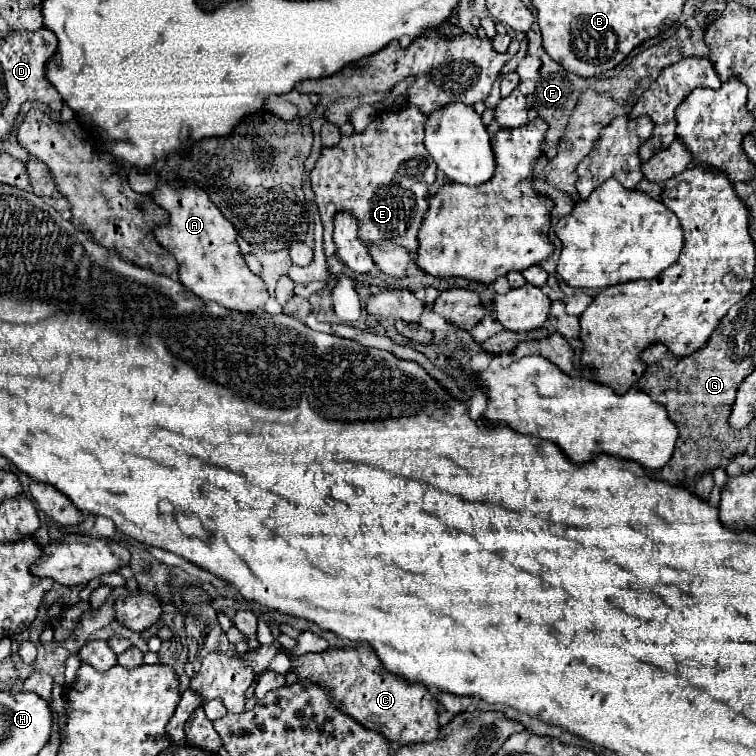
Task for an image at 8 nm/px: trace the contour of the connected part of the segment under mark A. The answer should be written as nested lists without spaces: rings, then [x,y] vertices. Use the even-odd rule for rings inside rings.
[[[160,182],[154,202],[170,214],[168,224],[154,228],[156,240],[178,260],[180,282],[190,292],[204,302],[218,302],[220,306],[236,312],[254,312],[264,308],[270,298],[266,284],[244,264],[242,252],[236,244],[236,228],[224,220],[222,212],[208,200],[206,192],[194,184],[188,184],[188,188],[174,188],[168,182]]]

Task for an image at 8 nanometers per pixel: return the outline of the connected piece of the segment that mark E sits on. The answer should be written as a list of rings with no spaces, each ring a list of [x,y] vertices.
[[[418,108],[404,110],[380,110],[376,112],[372,124],[364,132],[354,132],[352,136],[342,136],[332,148],[322,148],[322,154],[310,174],[312,190],[316,194],[316,204],[320,208],[324,224],[324,248],[326,256],[334,254],[332,242],[332,218],[340,210],[350,210],[360,220],[360,240],[364,244],[384,244],[392,242],[408,252],[418,248],[418,230],[422,226],[424,214],[428,210],[428,186],[436,180],[436,162],[424,146],[424,124],[428,116],[420,114]]]

